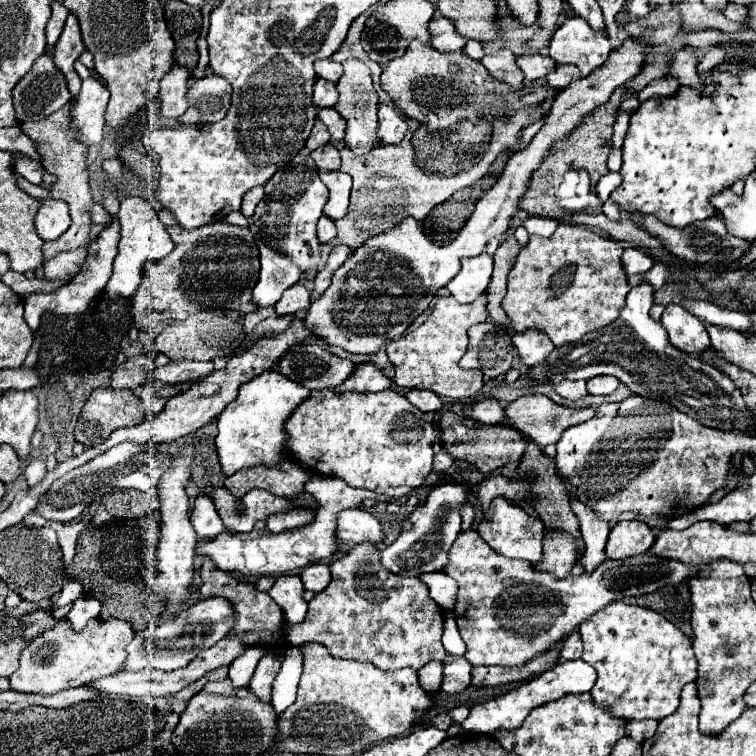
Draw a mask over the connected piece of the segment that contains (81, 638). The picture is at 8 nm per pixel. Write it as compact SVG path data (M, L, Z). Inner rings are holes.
M115 617L91 619L83 631L75 631L69 621L59 621L53 629L35 637L21 653L19 669L9 677L11 689L33 695L55 695L59 691L87 685L95 679L115 675L125 669L125 647L137 635L129 621Z

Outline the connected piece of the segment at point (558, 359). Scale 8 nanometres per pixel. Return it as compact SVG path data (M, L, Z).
M641 281L639 285L635 285L629 291L627 305L615 323L625 325L631 331L593 331L591 335L585 335L581 341L575 341L567 347L557 347L547 357L547 363L541 363L539 367L531 367L529 377L537 379L537 381L551 381L553 383L559 379L583 379L583 381L587 381L587 379L597 377L597 375L613 375L623 385L627 385L631 389L631 393L641 395L641 397L651 397L651 399L663 399L669 405L677 407L679 411L695 417L699 423L703 423L707 427L715 427L715 429L723 429L723 431L729 431L733 427L739 427L741 431L751 429L753 415L747 411L747 405L743 403L743 397L741 397L739 389L735 387L735 383L725 373L721 373L715 367L711 367L709 363L701 361L697 355L687 355L687 353L671 347L661 323L655 323L649 317L649 309L653 305L653 291L655 291L653 285L647 281Z

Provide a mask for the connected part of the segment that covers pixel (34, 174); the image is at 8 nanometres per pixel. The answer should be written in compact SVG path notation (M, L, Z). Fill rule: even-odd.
M15 155L15 157L17 157L17 161L15 161L15 171L17 171L19 175L23 175L29 183L39 185L39 183L41 183L41 177L43 177L43 165L27 159L25 155Z

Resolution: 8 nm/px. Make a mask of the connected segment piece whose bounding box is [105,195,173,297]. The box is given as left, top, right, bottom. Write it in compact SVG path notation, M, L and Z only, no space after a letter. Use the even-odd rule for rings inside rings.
M127 195L121 201L121 209L119 209L117 217L121 223L121 241L119 241L119 253L113 263L113 275L105 287L105 293L107 293L107 297L131 297L143 281L147 263L163 259L173 249L173 241L171 241L169 233L165 231L163 223L159 221L157 213L141 197Z

